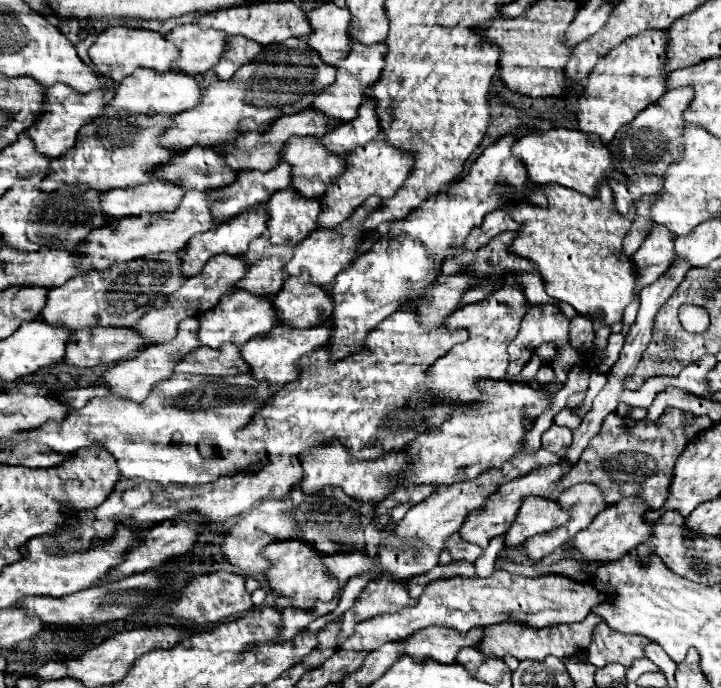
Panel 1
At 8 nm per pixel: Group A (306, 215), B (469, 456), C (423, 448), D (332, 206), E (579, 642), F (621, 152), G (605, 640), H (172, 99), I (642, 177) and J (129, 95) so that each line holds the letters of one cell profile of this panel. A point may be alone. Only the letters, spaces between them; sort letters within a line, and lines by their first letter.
A
B C
D
E
F I
G
H J

